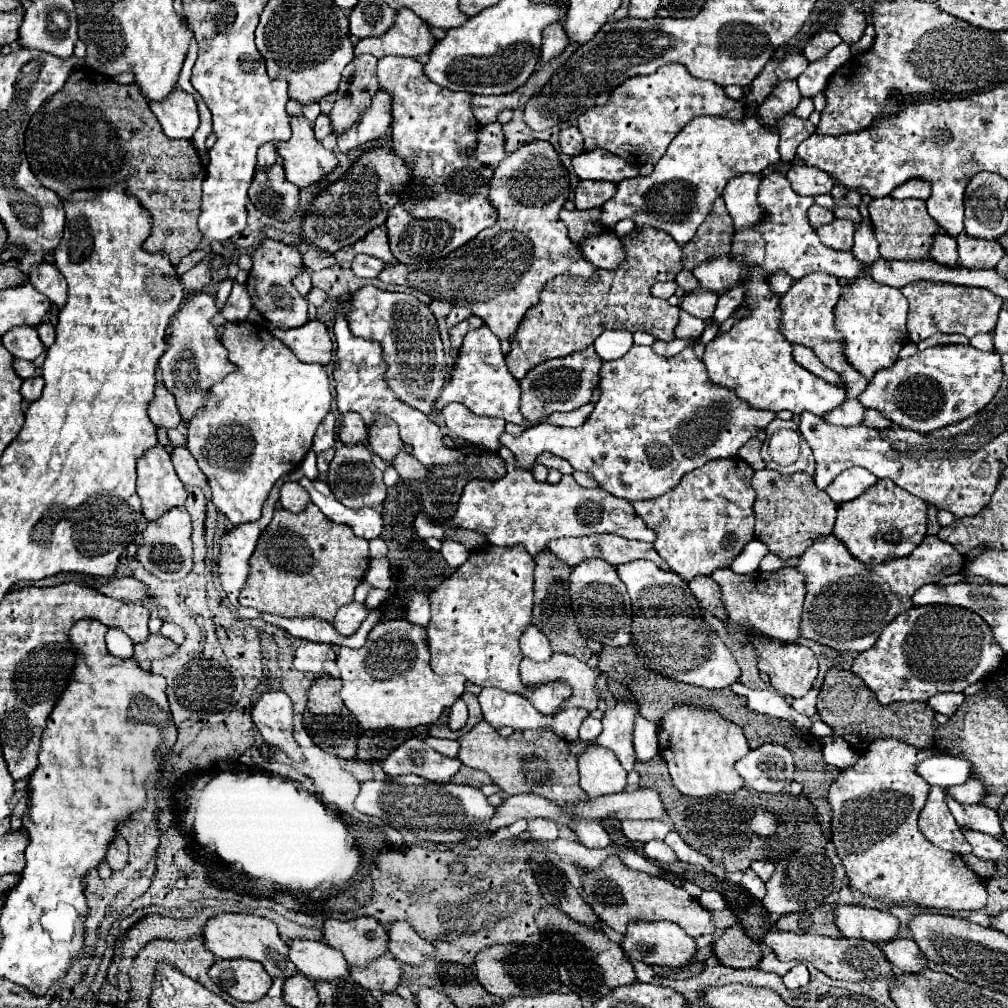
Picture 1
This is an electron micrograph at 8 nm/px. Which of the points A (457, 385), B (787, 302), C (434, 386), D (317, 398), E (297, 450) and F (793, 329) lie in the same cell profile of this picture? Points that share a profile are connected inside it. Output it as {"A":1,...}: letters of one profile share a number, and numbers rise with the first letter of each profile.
{"A":1,"B":2,"C":3,"D":4,"E":4,"F":2}

